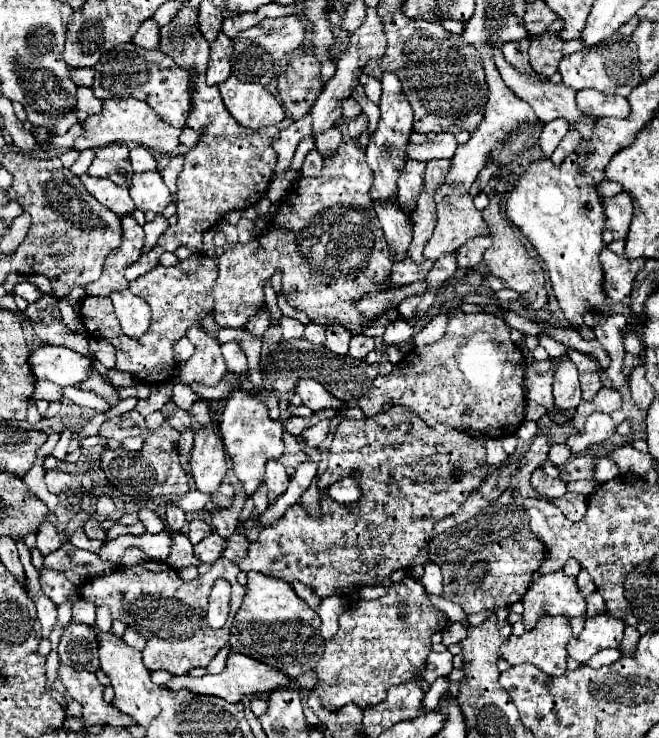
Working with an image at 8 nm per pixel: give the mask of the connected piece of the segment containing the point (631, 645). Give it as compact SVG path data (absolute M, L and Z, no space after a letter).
M626 626L626 630L624 630L624 638L622 638L618 650L620 650L622 654L632 654L634 648L636 648L636 644L638 644L638 640L640 640L640 634L636 632L636 628Z

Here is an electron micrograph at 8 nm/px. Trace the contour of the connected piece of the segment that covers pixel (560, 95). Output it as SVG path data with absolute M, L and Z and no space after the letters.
M492 46L492 58L494 58L494 64L504 80L504 84L524 102L528 102L536 116L542 120L542 122L550 122L550 120L556 120L556 118L564 118L568 122L576 122L580 118L584 118L584 114L576 108L576 98L574 98L574 88L568 88L564 84L552 84L546 76L540 76L540 74L532 74L532 76L522 76L502 54L500 48Z

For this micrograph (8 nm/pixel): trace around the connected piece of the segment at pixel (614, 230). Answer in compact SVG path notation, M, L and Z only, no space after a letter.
M620 192L618 196L604 198L602 206L604 206L604 216L606 216L606 226L602 232L604 244L610 244L614 240L624 240L630 228L632 212L634 212L632 198L626 192Z

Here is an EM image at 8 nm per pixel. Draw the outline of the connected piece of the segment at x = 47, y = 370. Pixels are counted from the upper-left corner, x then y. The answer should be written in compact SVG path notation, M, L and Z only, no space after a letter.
M42 346L30 354L28 362L36 378L52 380L62 388L84 382L94 368L94 360L90 356L64 346Z

